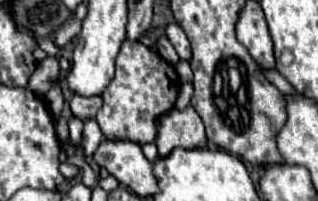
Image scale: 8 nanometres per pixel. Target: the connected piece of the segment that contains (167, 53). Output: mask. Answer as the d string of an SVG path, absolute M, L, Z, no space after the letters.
M164 37L164 39L160 39L158 43L156 43L156 47L158 47L158 55L166 61L166 63L170 63L170 65L176 65L178 61L180 61L180 57L176 55L176 51L174 51L174 47L172 47L172 43Z

